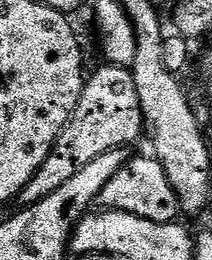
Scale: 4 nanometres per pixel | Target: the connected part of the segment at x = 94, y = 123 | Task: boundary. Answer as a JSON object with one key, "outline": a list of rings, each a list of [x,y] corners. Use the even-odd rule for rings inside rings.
{"outline":[[[103,64],[84,83],[84,91],[76,113],[68,122],[68,127],[60,134],[51,156],[42,164],[30,184],[20,193],[19,201],[24,206],[33,206],[41,202],[50,192],[58,192],[74,172],[86,168],[90,160],[102,156],[102,152],[122,150],[131,147],[131,142],[145,133],[144,113],[138,98],[138,88],[134,82],[131,69],[127,66]]]}

